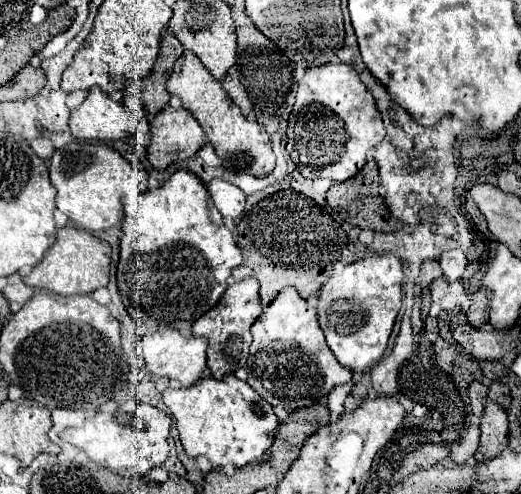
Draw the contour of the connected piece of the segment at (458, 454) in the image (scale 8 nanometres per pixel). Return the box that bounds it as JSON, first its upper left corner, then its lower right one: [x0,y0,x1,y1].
[451,415,481,464]

